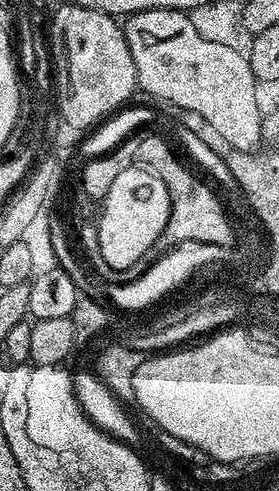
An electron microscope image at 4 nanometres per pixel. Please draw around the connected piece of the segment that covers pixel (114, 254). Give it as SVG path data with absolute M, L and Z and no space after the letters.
M132 167L120 172L115 178L115 183L111 184L111 189L107 191L101 209L101 221L96 222L97 238L101 248L101 260L107 263L107 267L116 269L126 269L131 267L159 239L163 227L167 227L169 218L169 192L163 183L150 169L144 167Z

